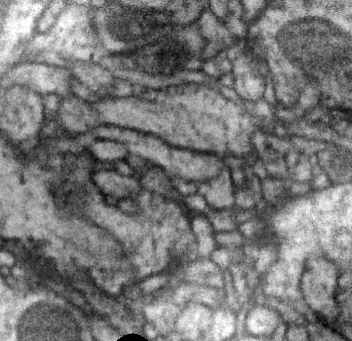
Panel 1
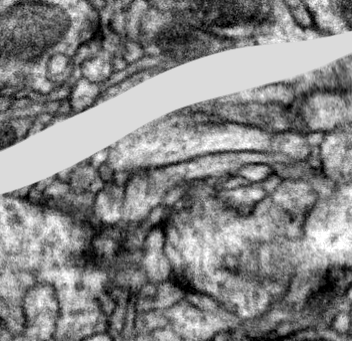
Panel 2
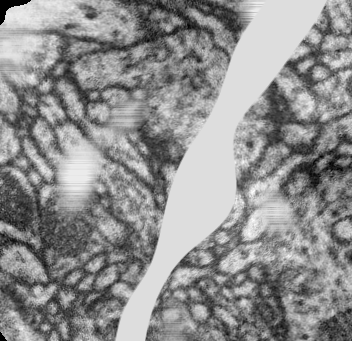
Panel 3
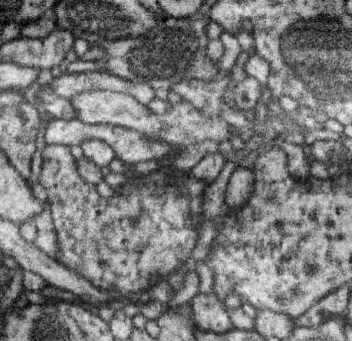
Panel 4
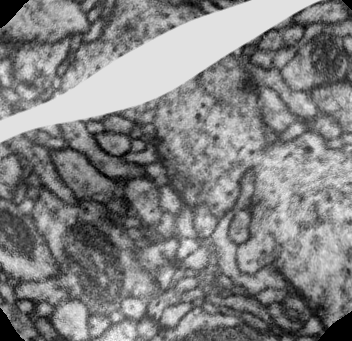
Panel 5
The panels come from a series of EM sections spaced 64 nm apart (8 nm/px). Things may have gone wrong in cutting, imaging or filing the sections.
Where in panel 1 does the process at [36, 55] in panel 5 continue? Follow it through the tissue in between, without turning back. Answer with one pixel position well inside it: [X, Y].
[18, 109]

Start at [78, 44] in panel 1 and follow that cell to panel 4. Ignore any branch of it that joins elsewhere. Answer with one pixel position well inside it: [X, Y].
[46, 53]

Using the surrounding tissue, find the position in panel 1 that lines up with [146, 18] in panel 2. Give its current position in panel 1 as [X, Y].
[201, 31]

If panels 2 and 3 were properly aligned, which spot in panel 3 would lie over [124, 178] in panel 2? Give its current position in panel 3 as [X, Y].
[229, 233]

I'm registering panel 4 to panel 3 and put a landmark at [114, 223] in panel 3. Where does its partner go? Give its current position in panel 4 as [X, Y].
[189, 93]

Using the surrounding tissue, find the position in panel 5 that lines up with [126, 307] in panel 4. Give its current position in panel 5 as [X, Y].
[247, 56]

